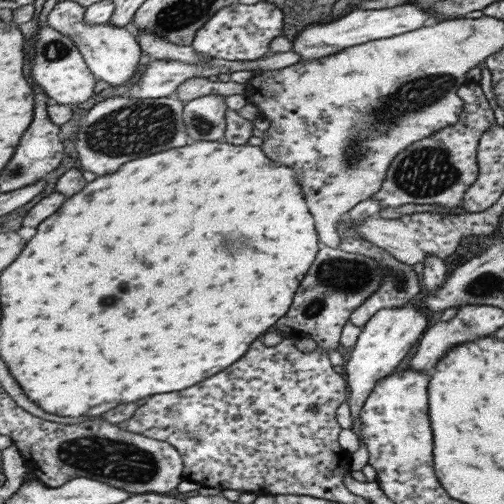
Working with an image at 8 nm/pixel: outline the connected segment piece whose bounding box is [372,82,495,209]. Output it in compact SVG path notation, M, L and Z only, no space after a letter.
M466 82L458 88L457 95L463 100L463 109L456 124L444 127L422 140L413 142L408 145L408 150L403 150L392 159L381 189L372 196L383 207L396 208L403 204L439 204L453 209L462 206L466 189L477 179L479 173L477 150L481 134L495 124L495 119L478 82Z

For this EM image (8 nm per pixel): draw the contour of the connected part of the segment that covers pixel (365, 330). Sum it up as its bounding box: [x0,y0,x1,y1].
[344,301,428,436]

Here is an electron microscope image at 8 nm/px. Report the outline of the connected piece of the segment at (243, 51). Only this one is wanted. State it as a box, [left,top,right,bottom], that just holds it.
[192,1,284,62]

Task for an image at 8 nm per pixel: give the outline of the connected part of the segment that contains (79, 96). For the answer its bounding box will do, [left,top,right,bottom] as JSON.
[34,22,95,105]

